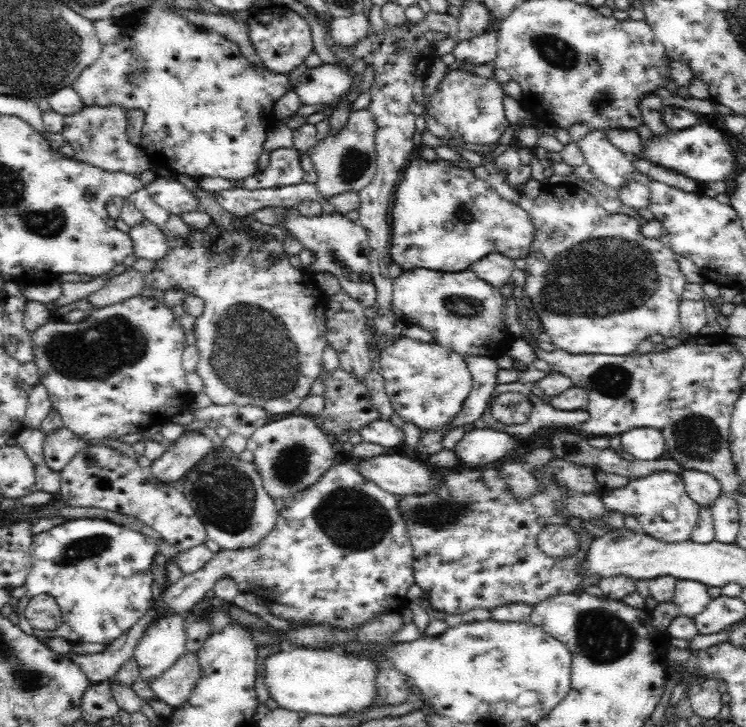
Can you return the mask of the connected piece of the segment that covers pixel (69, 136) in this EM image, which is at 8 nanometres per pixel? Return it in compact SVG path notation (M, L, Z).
M83 106L80 110L64 116L59 133L74 150L75 159L108 171L122 170L138 176L141 172L153 167L142 146L134 146L127 141L126 125L125 112L119 106L108 106L108 108Z

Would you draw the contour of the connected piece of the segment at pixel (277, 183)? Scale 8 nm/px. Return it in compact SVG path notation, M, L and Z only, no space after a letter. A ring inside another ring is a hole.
M277 148L271 152L267 169L259 171L256 176L242 180L233 180L232 188L248 190L294 186L304 182L304 167L298 149Z

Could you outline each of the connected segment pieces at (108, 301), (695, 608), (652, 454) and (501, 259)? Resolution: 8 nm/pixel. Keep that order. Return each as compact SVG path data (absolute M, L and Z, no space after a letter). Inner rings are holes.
M131 270L111 278L103 288L88 294L86 301L92 305L91 311L98 310L124 302L128 298L142 295L143 288L142 273Z
M677 579L673 602L680 610L681 616L695 618L708 606L711 598L705 584L694 580Z
M635 428L619 434L624 451L638 461L656 461L665 457L664 437L655 428Z
M496 252L484 256L480 261L471 265L471 270L476 273L478 278L498 289L505 284L512 283L512 272L515 269L512 258L507 258Z

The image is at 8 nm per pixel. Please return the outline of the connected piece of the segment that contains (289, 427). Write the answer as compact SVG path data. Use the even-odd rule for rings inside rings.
M283 416L280 420L275 420L264 424L254 431L254 434L247 439L247 449L252 450L253 459L251 461L255 472L261 478L264 492L272 501L282 500L286 503L296 494L314 486L334 466L333 439L321 429L319 421L314 416Z

